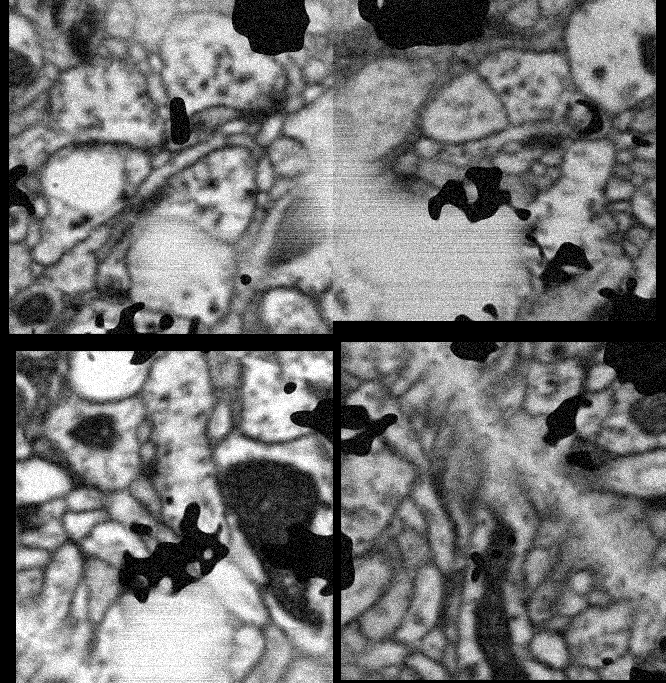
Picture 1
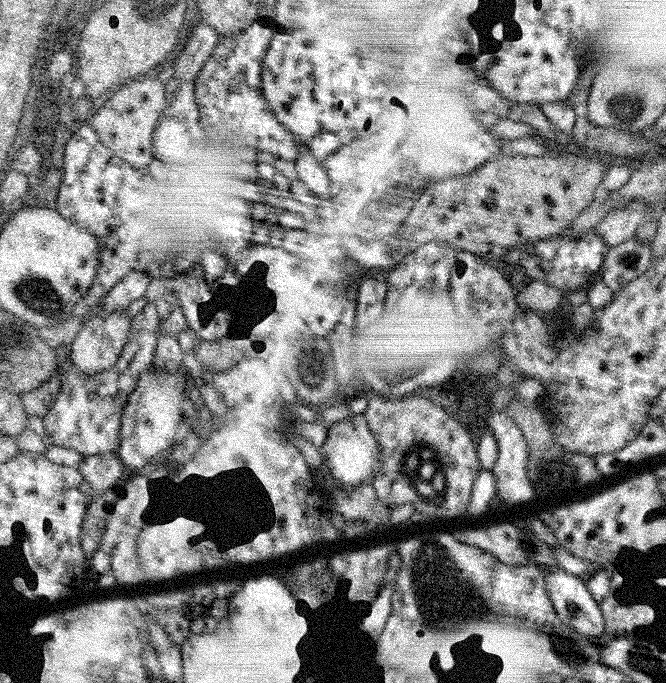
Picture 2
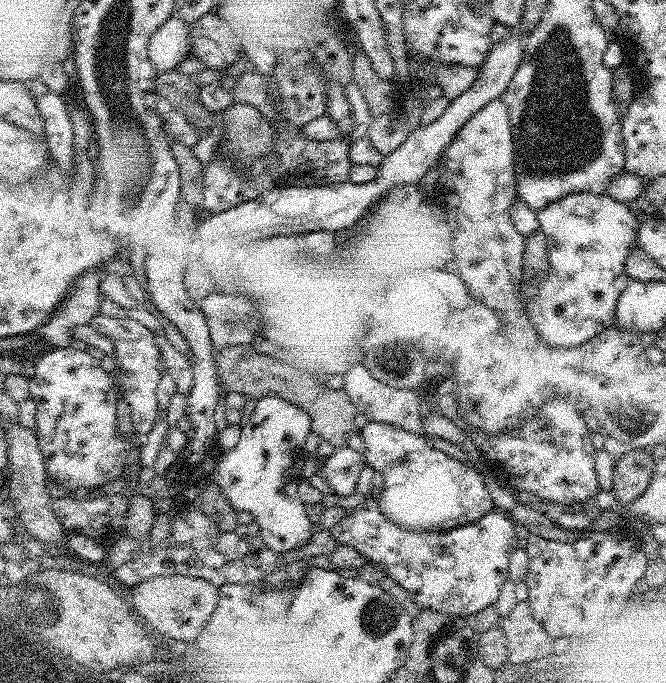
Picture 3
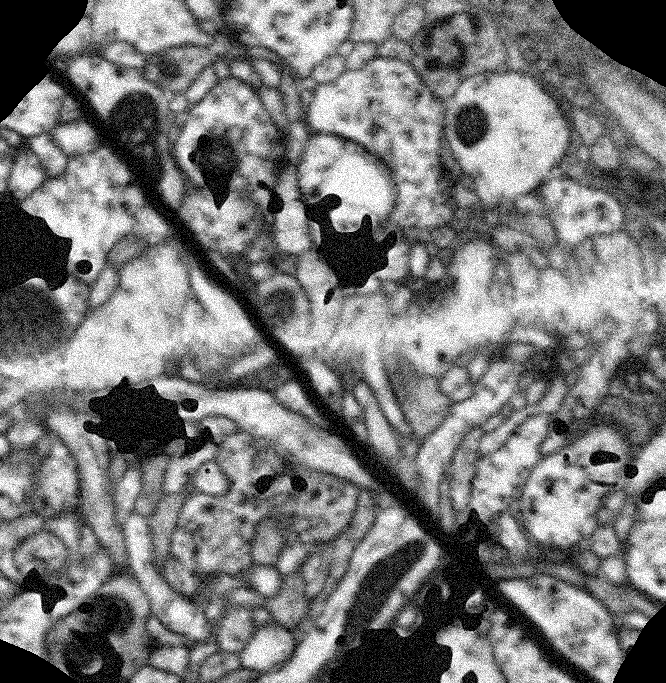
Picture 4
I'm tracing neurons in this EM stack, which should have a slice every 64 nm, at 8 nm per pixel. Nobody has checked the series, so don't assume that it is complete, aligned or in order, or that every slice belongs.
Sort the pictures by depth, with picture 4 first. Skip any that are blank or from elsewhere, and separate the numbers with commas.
4, 3, 1, 2

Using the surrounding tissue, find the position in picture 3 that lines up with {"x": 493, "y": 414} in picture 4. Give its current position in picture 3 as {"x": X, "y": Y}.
{"x": 182, "y": 411}

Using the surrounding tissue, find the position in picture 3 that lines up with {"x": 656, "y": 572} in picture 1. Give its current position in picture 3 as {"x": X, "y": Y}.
{"x": 277, "y": 113}

